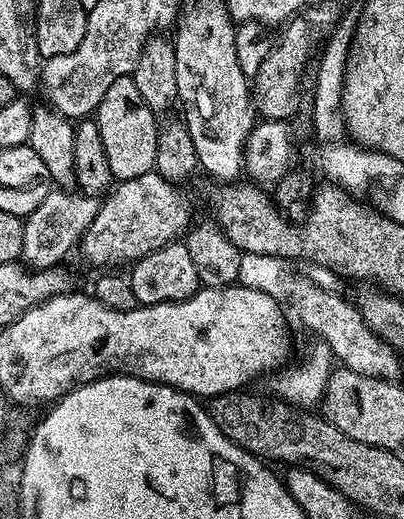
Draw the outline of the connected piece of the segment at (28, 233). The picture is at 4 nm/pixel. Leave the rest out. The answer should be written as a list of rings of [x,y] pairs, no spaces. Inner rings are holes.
[[[78,190],[49,191],[45,194],[44,201],[24,219],[25,242],[22,259],[35,270],[62,265],[63,259],[78,245],[89,222],[93,222],[99,205],[100,201],[96,197],[84,196]]]

